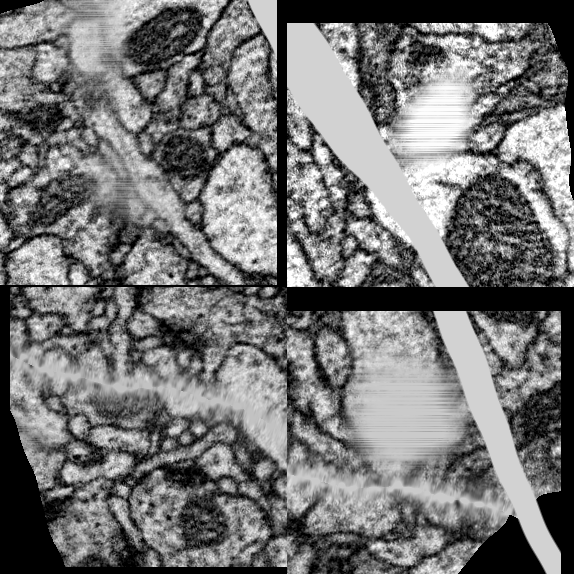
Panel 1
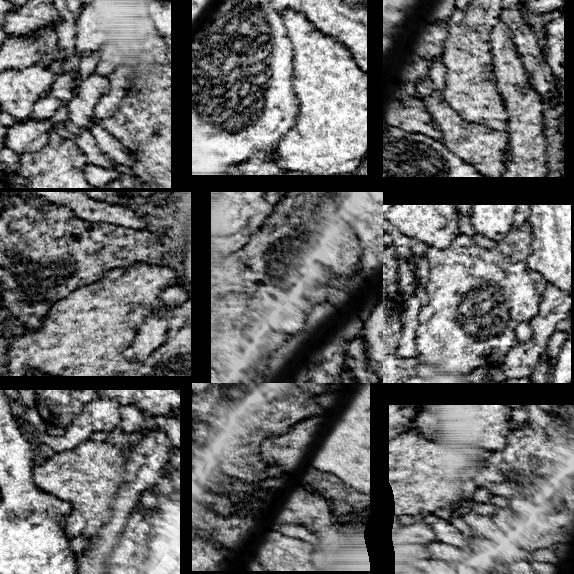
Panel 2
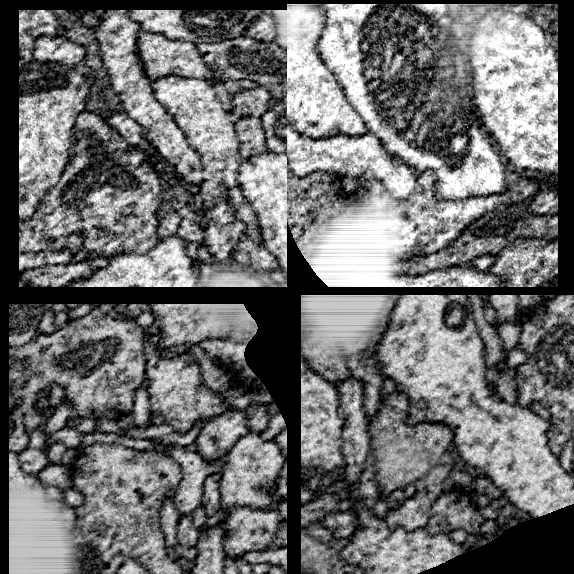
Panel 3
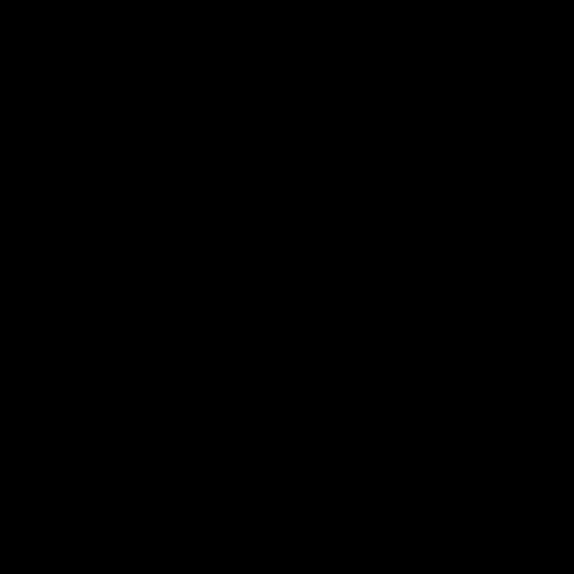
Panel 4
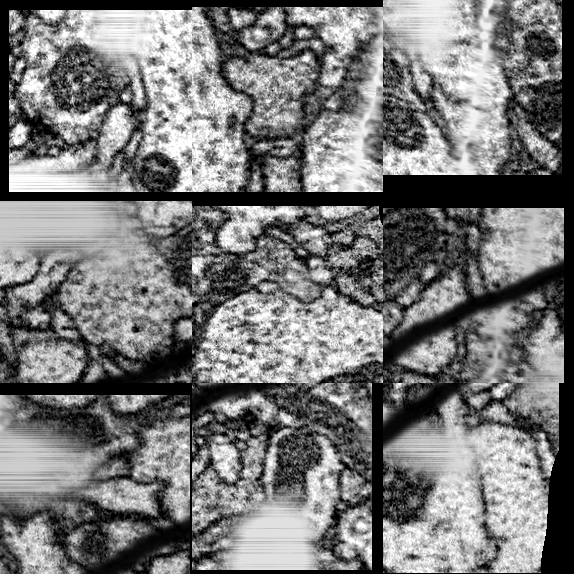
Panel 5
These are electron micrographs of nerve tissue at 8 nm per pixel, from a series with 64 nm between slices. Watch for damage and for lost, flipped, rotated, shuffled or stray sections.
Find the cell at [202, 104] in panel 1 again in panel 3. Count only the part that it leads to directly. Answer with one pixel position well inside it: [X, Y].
[254, 100]

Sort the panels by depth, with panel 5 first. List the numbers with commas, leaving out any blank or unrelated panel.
5, 3, 2, 1

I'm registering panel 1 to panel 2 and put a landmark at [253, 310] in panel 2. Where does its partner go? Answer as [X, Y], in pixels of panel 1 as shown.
[229, 292]

